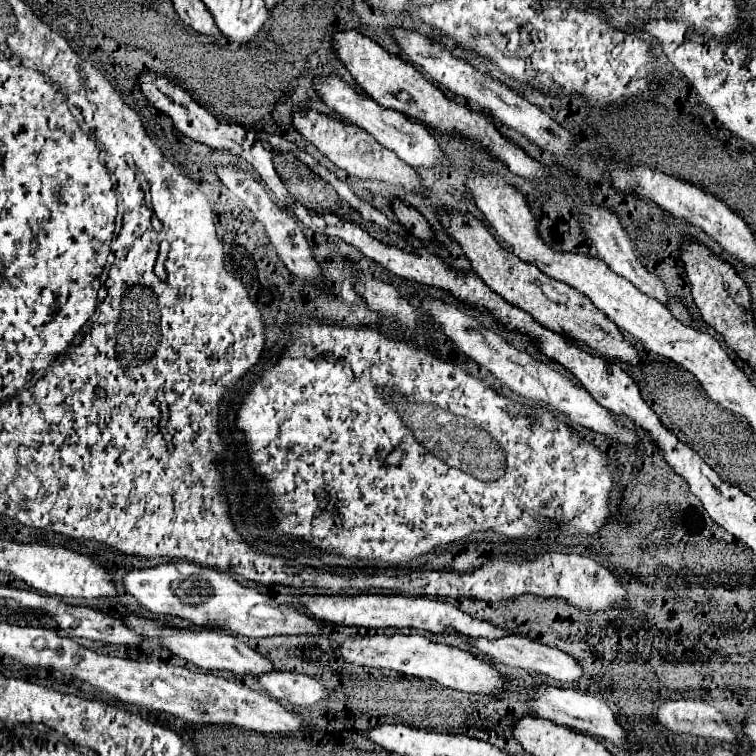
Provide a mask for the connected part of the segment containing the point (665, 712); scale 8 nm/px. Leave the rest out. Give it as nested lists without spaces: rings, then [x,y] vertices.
[[[690,699],[666,701],[658,709],[656,717],[658,723],[676,733],[692,733],[704,739],[720,739],[736,743],[736,735],[728,727],[726,717],[718,709],[702,701],[690,701]]]

